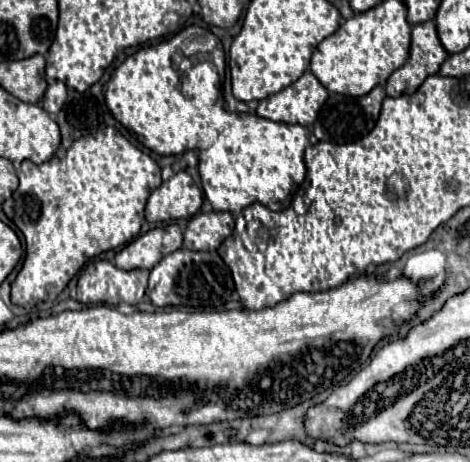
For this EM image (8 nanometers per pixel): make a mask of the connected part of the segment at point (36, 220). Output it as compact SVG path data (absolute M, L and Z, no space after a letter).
M111 126L75 140L65 158L55 156L51 162L41 166L23 160L17 176L19 188L9 200L3 202L3 212L23 232L27 244L25 262L11 284L11 302L19 306L55 300L87 260L105 250L131 242L139 234L149 194L161 186L161 168L157 162L149 154L135 148L119 130Z

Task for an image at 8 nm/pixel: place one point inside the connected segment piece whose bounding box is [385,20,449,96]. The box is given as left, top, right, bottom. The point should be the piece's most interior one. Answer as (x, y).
(427, 54)

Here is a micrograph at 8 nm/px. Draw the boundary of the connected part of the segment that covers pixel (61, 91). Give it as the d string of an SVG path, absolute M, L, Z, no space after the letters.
M53 82L49 84L43 100L41 100L41 106L49 112L49 114L59 114L61 106L65 104L65 98L67 98L67 88L63 82Z

